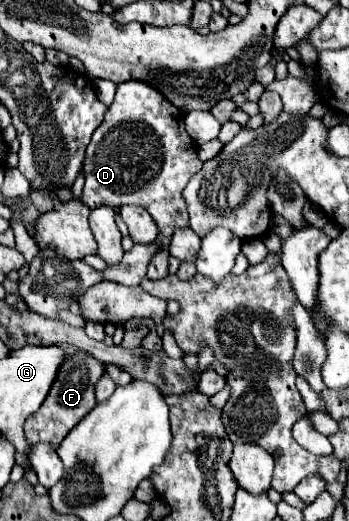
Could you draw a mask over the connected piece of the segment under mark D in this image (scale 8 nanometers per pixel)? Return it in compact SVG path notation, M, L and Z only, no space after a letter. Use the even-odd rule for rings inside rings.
M137 80L119 84L115 100L105 112L103 124L93 132L91 142L87 146L87 156L83 162L85 188L81 200L89 208L97 208L103 204L111 208L121 208L125 204L139 204L151 214L163 236L171 236L177 228L187 226L189 216L181 192L191 180L191 176L199 172L199 168L203 168L203 162L197 156L197 148L191 136L187 134L183 120L185 112L175 108L163 94L155 92L155 88L151 88L149 84L139 84Z

